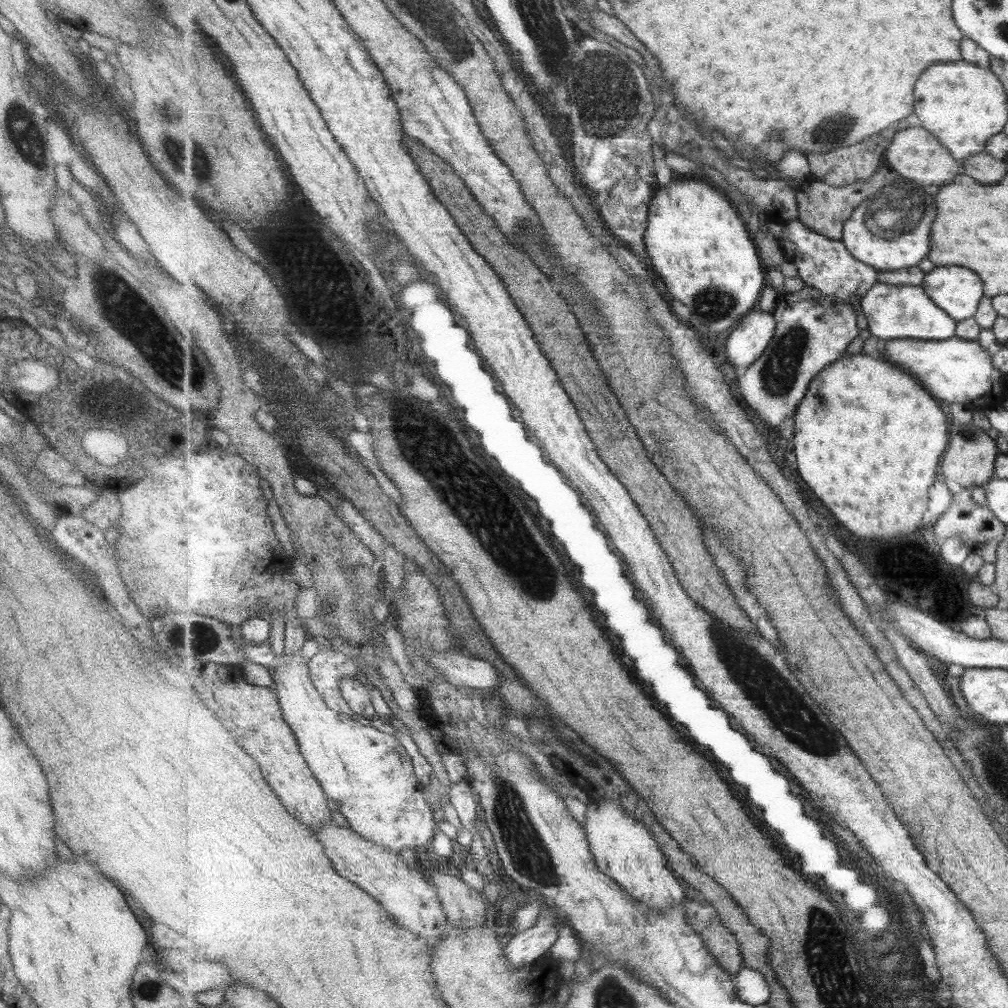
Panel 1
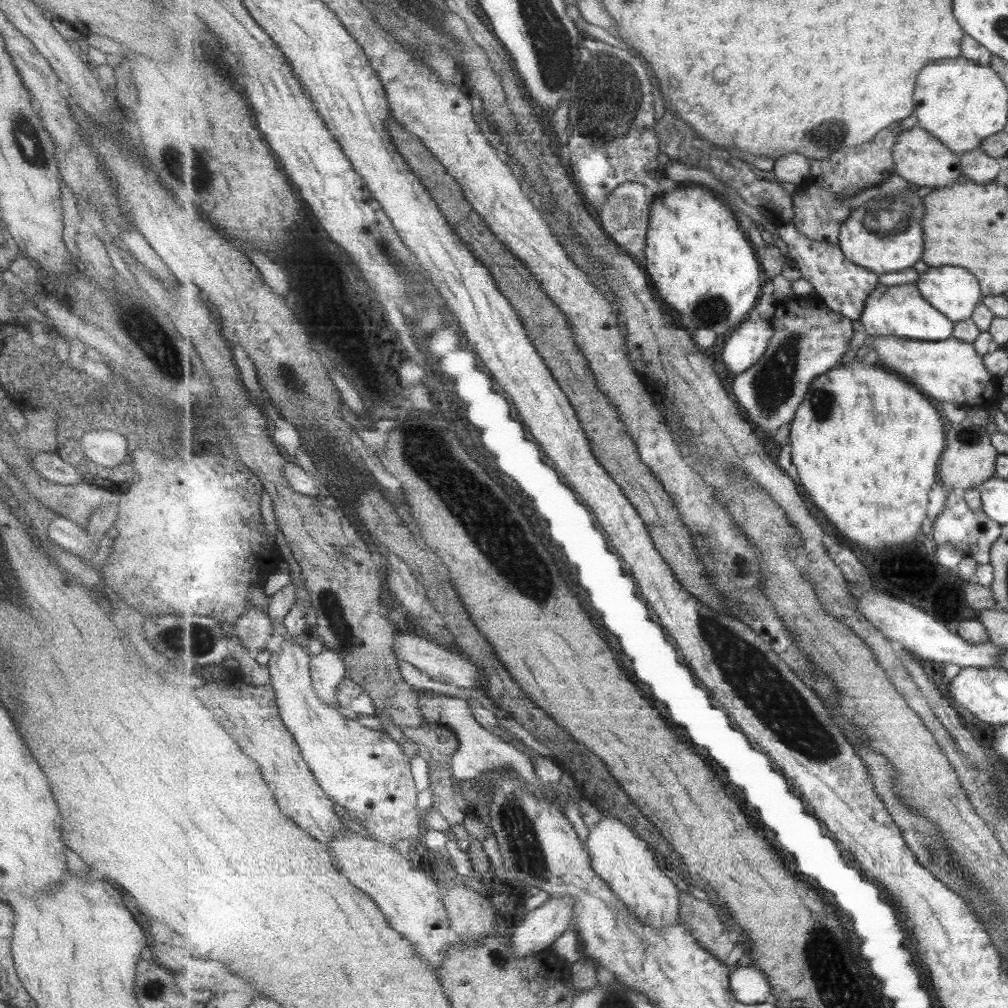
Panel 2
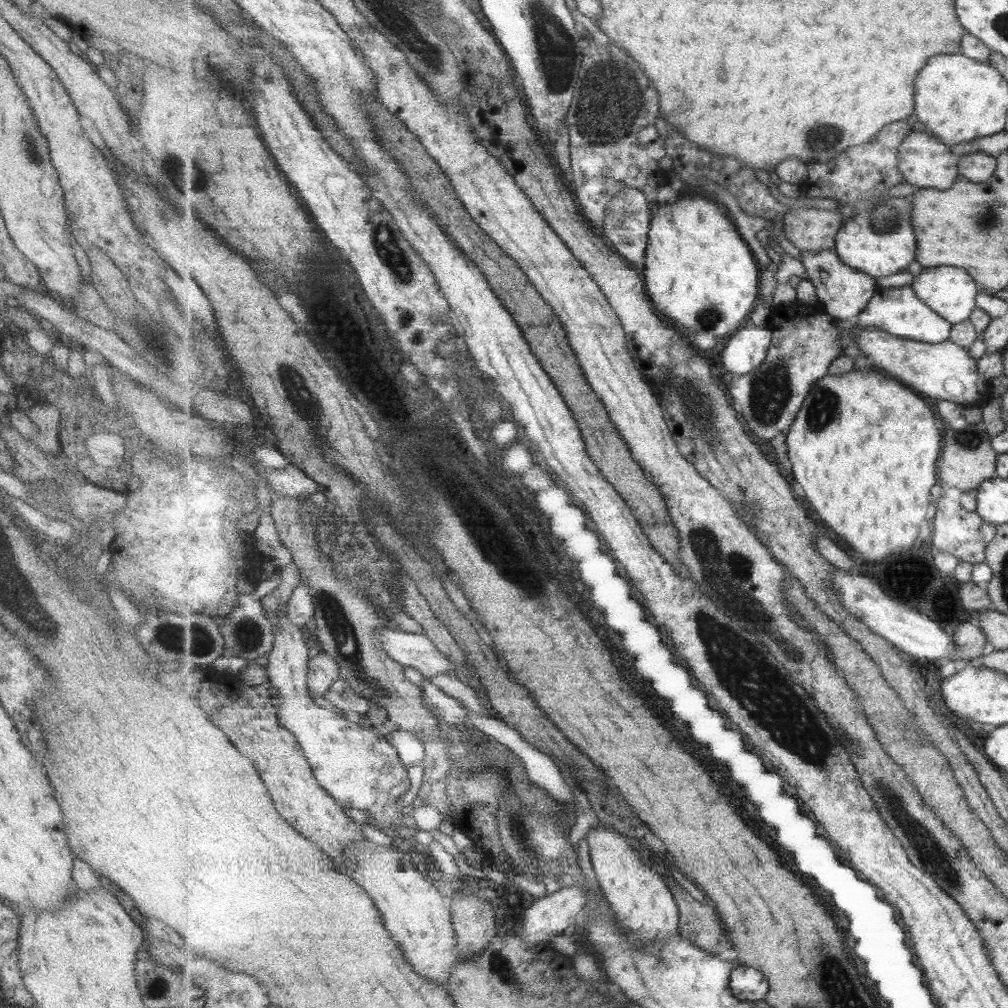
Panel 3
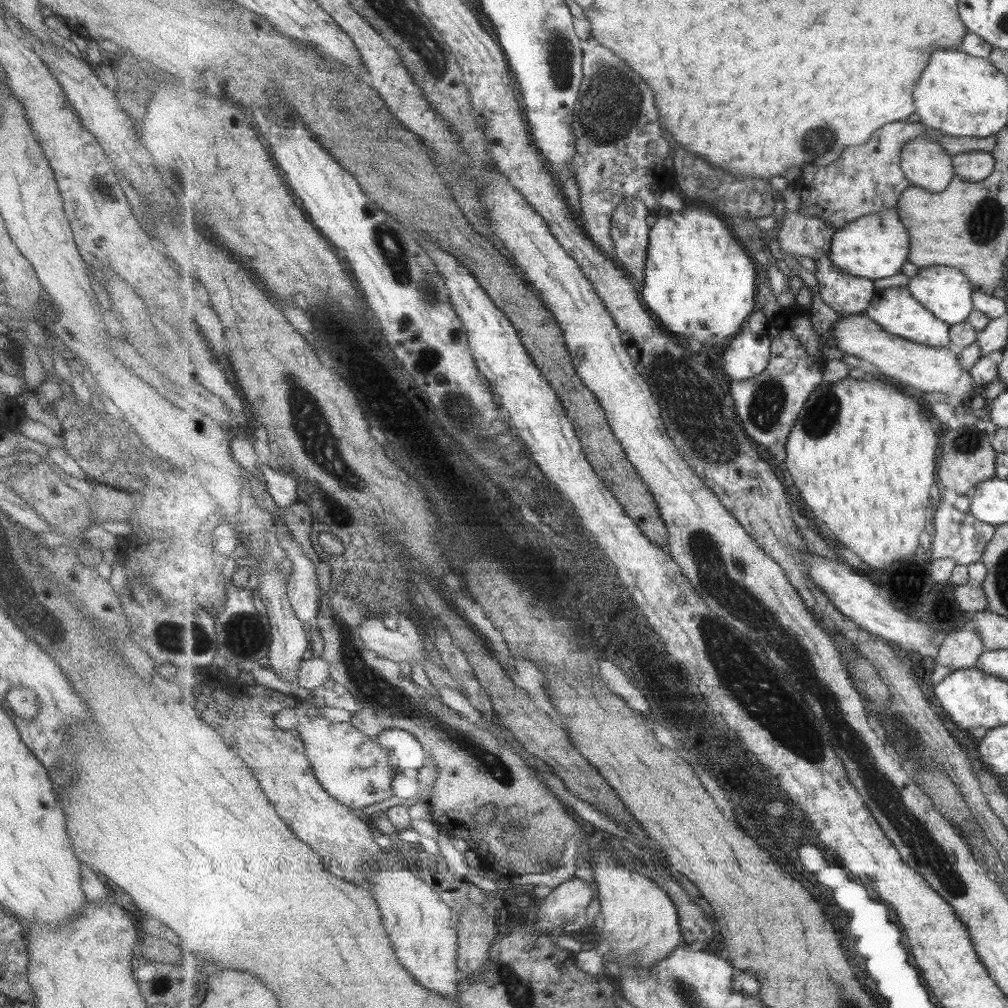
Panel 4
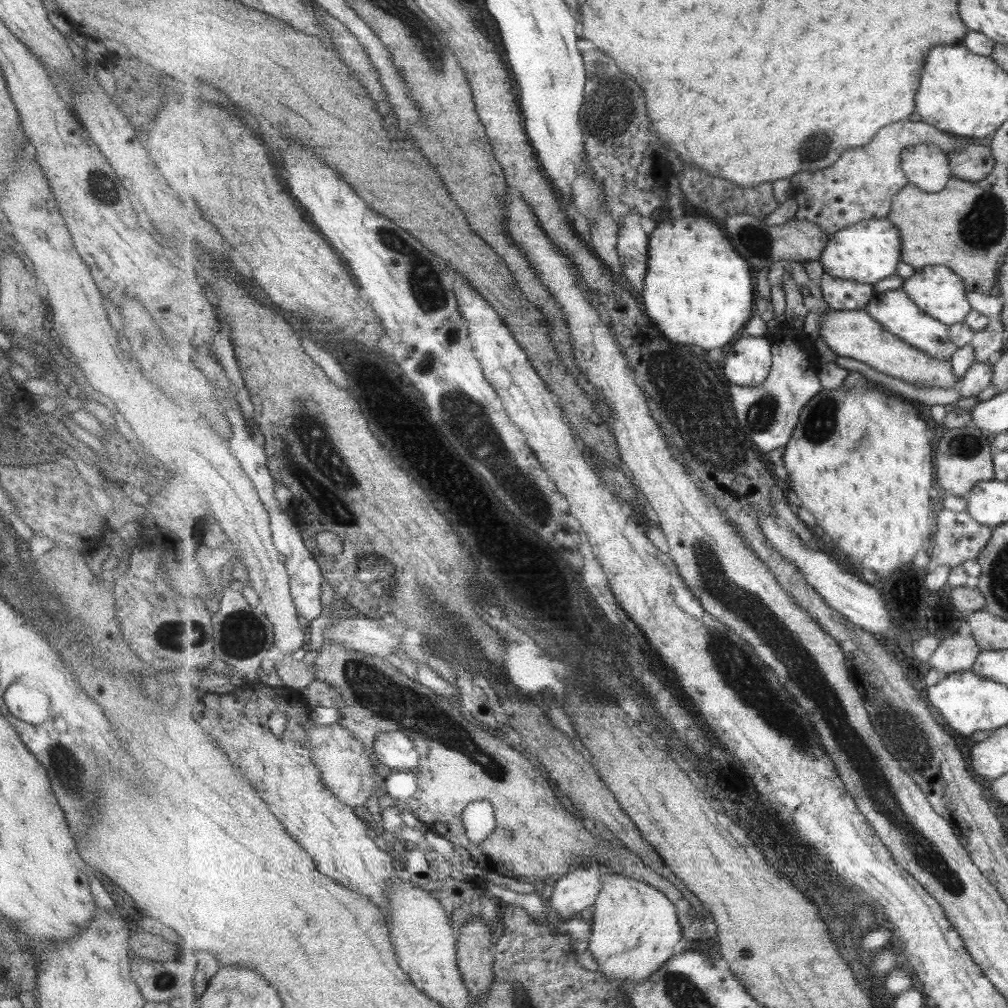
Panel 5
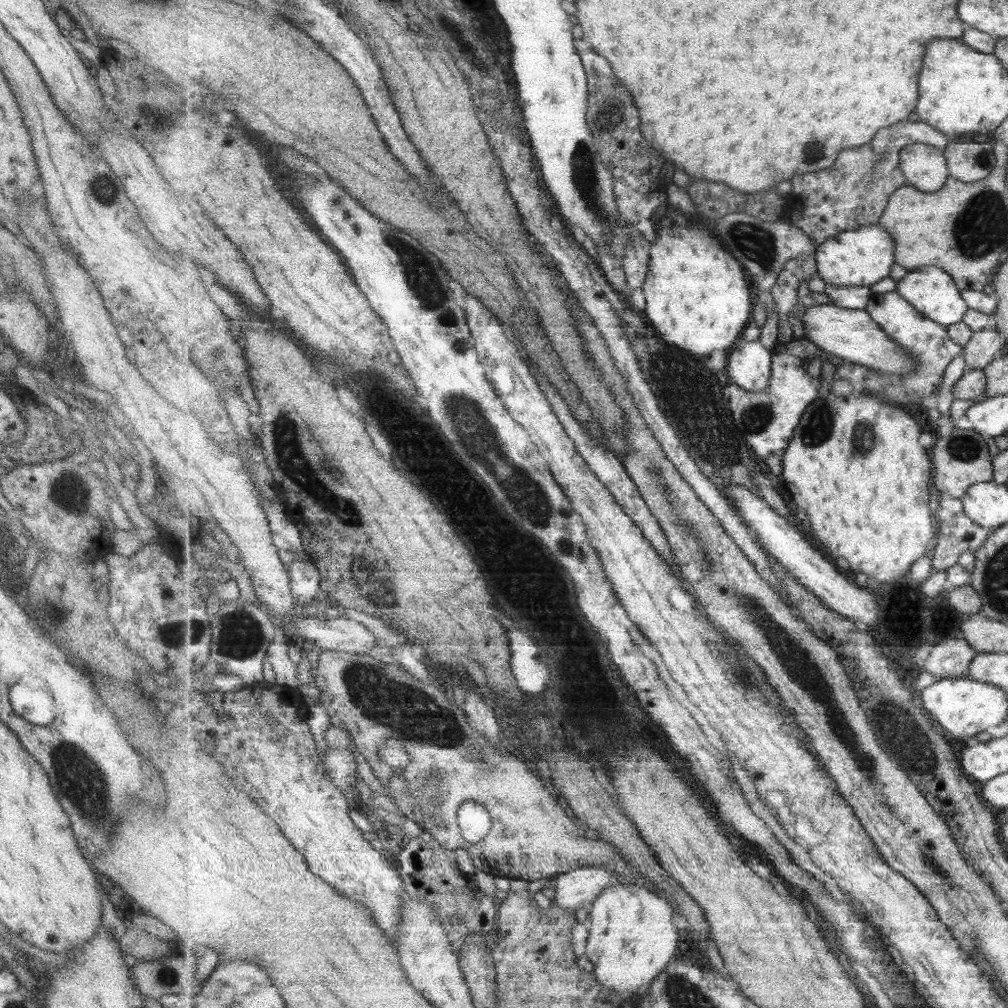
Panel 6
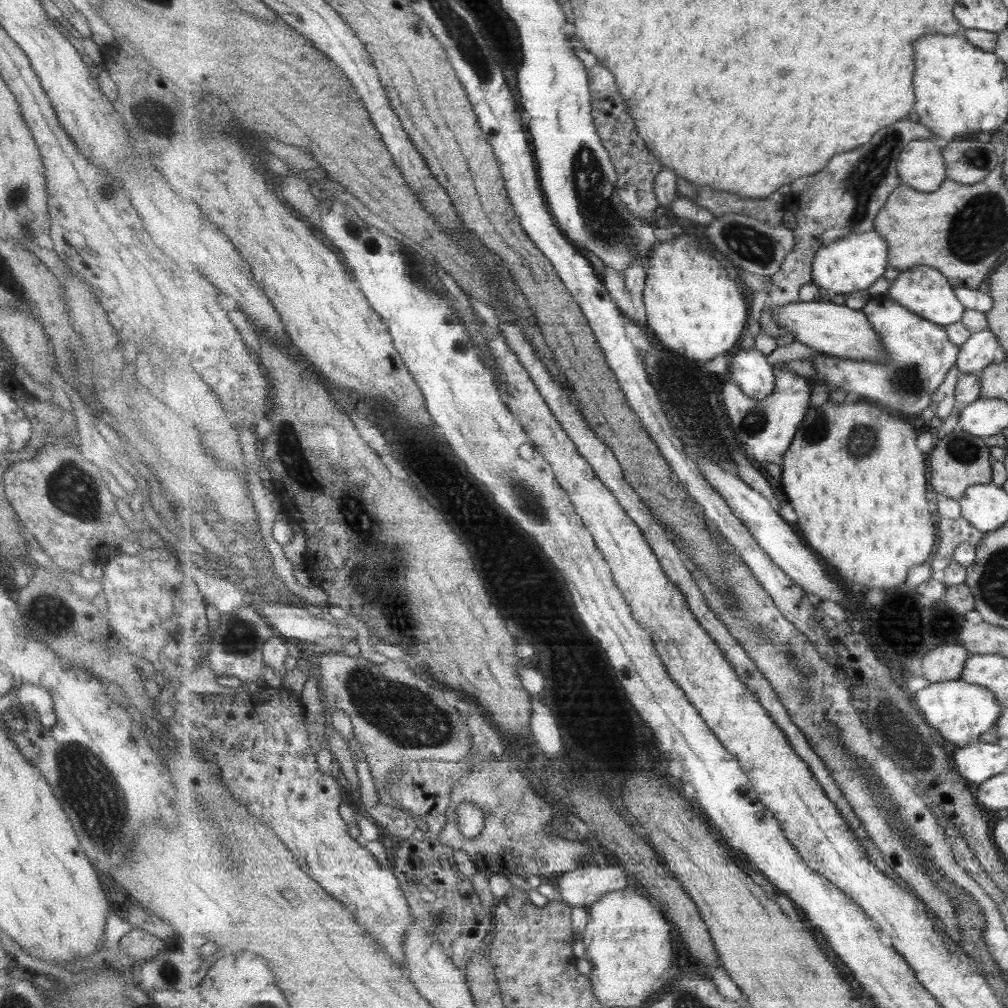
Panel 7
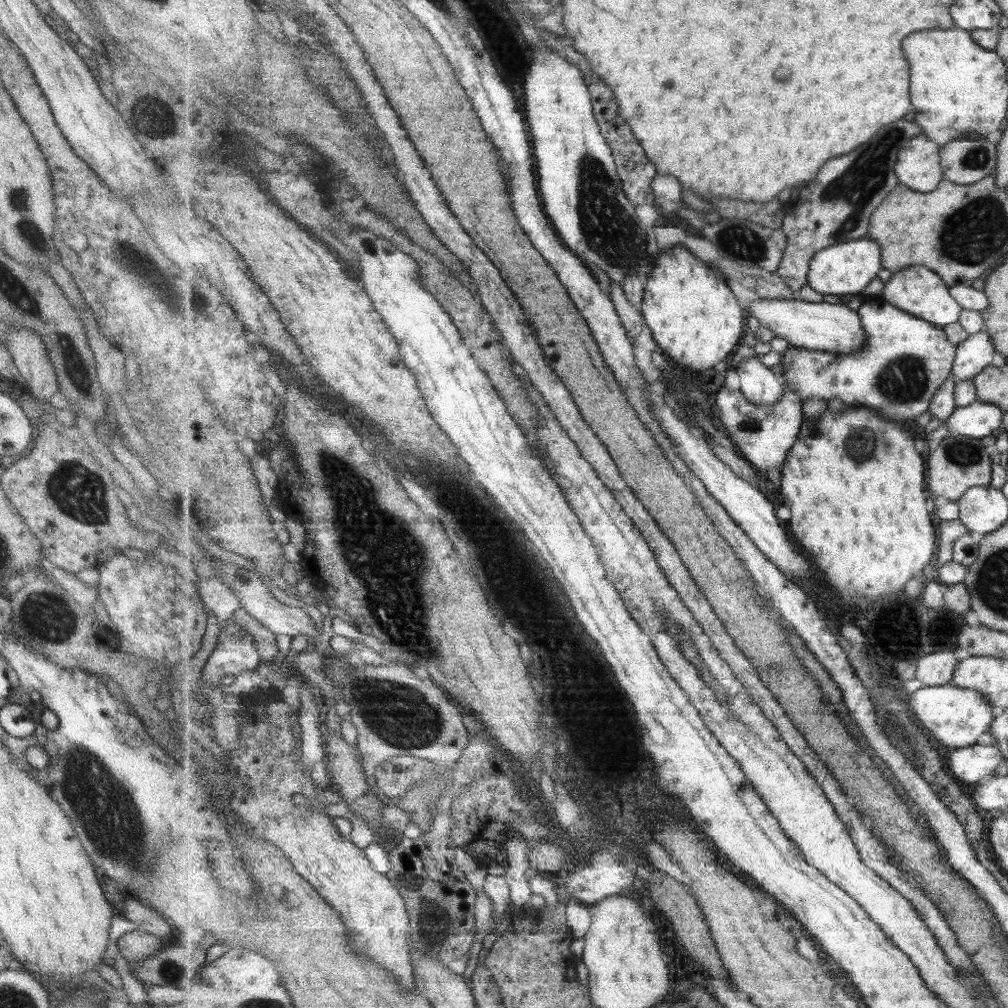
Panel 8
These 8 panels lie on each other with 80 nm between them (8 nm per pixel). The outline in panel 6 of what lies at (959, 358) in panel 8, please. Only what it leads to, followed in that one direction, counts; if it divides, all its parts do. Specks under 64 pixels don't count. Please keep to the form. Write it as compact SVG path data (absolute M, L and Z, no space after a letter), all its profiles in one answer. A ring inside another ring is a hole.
M994 327L974 332L969 344L964 346L965 361L967 361L968 369L984 369L987 364L992 362L995 351L1001 349L1003 344L1003 337Z

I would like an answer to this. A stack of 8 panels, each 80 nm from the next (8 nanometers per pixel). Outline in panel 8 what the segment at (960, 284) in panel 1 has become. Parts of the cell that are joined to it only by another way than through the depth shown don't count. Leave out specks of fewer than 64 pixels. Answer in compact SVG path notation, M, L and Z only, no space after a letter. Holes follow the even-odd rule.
M910 265L901 272L894 273L893 278L885 283L883 297L897 308L941 328L960 322L964 309L962 304L955 300L950 292L950 287L945 284L943 278L937 272L933 272L927 267L923 268L923 266Z

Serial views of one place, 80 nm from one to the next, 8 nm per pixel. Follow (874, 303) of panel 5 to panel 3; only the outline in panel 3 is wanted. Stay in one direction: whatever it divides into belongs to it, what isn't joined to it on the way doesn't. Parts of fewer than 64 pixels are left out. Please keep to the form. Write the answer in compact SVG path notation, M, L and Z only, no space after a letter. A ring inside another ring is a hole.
M913 286L902 288L878 288L865 311L857 316L856 322L861 327L875 327L890 332L902 339L923 341L927 344L939 344L950 340L952 324L947 322L930 305L925 304L915 293Z

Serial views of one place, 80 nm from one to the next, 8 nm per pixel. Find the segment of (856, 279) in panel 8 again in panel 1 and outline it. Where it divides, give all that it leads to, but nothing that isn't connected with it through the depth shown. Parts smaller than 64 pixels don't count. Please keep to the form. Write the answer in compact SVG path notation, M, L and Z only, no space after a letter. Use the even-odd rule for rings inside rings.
M904 179L902 183L883 187L879 192L865 199L844 226L842 242L850 250L855 259L871 265L879 271L889 272L903 270L917 266L921 260L926 259L931 252L931 224L937 218L935 196L927 194L923 185L913 180Z

